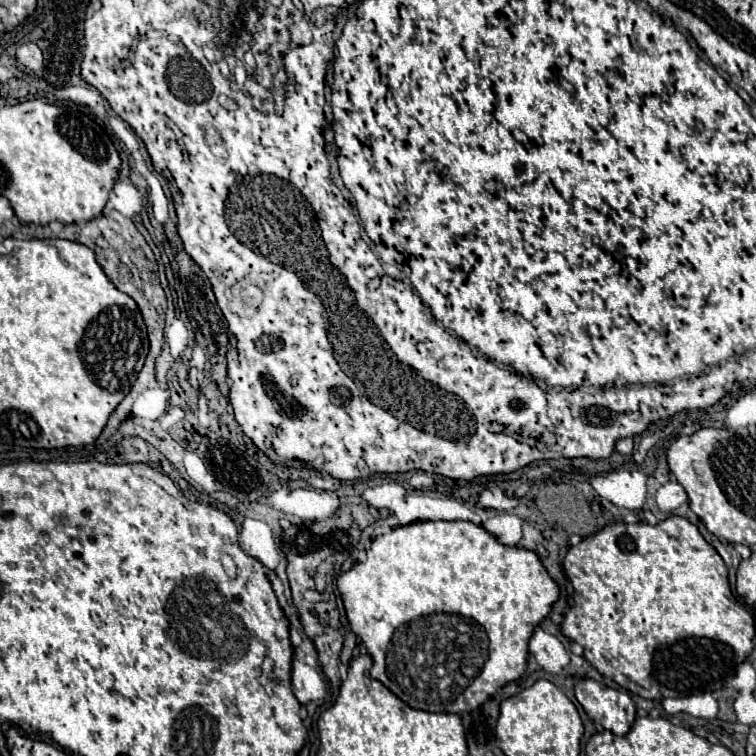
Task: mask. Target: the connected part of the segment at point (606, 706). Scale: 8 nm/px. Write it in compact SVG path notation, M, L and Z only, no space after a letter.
M580 680L574 686L574 694L586 714L616 736L624 736L636 720L636 706L626 692L608 688L596 680Z

